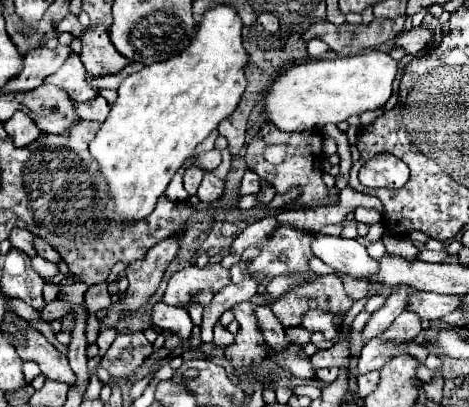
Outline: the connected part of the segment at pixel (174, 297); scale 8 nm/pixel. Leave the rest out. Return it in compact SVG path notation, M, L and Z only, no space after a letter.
M219 264L205 268L187 266L169 278L163 302L171 306L187 306L189 296L195 296L195 290L201 292L209 288L217 294L225 284L229 284L229 270L221 268Z

